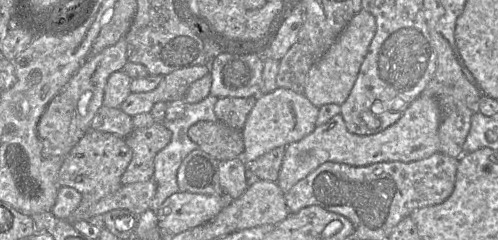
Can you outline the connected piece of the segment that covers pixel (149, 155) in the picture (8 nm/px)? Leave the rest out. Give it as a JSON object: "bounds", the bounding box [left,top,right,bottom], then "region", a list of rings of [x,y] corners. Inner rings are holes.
{"bounds":[121,123,172,185],"region":[[[154,123],[148,128],[134,129],[124,138],[132,151],[132,158],[125,172],[121,176],[121,185],[129,185],[138,182],[147,182],[153,179],[154,158],[156,154],[166,147],[171,141],[172,133],[162,123]]]}

